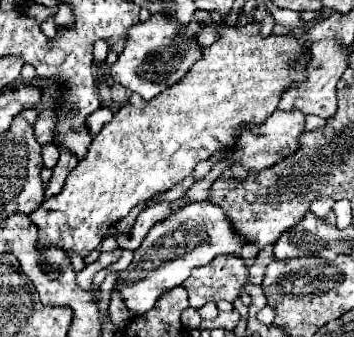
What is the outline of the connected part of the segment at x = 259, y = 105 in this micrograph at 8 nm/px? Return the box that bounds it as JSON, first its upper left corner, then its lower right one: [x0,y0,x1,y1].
[29,22,311,258]

